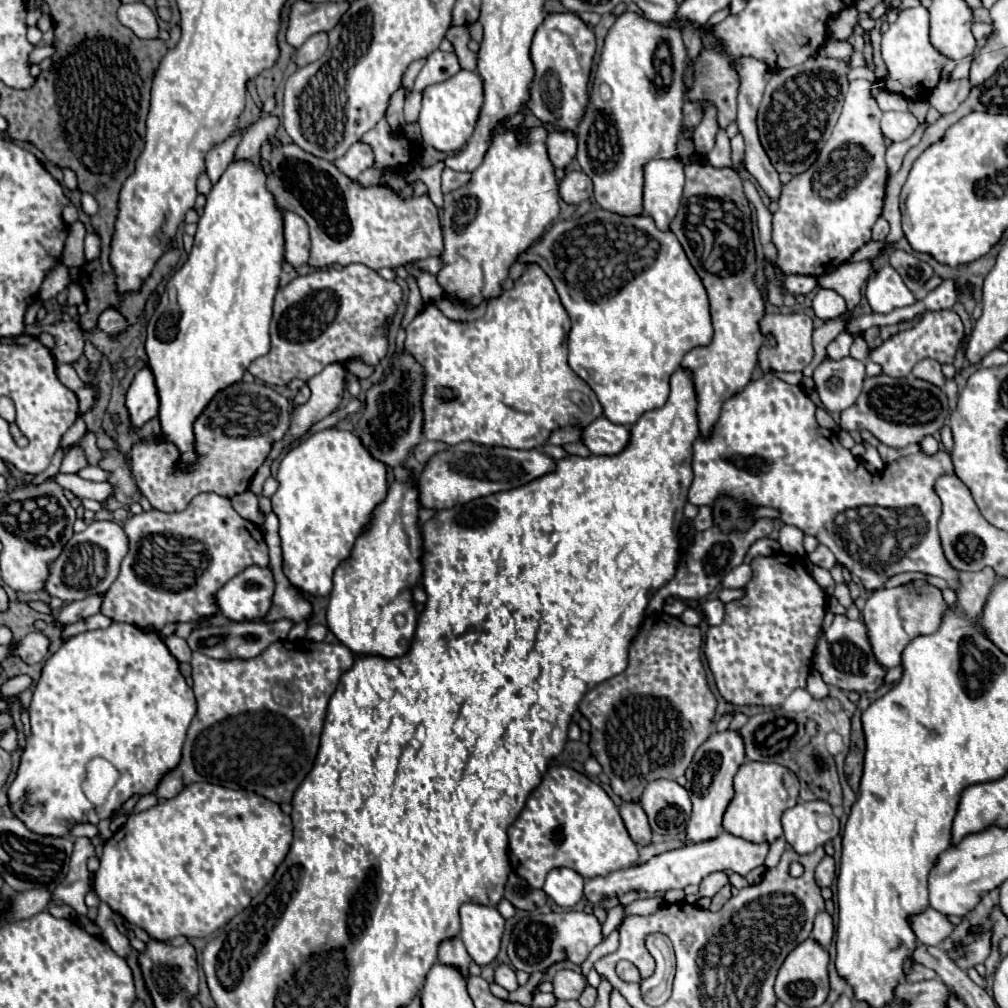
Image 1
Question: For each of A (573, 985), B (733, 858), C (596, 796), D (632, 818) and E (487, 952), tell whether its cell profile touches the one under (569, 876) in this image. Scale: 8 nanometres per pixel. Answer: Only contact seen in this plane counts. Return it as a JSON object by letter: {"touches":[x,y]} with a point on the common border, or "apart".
{"A":"apart","B":{"touches":[582,890]},"C":{"touches":[562,867]},"D":"apart","E":"apart"}

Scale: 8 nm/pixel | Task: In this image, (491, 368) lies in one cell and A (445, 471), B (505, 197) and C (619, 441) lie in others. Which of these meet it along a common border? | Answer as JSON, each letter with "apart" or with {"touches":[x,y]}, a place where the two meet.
{"A":{"touches":[493,445]},"B":{"touches":[496,296]},"C":{"touches":[591,421]}}

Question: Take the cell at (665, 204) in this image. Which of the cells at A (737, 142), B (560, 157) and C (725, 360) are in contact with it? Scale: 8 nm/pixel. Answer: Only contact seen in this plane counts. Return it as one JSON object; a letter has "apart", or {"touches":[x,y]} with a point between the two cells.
{"A":"apart","B":"apart","C":{"touches":[681,198]}}

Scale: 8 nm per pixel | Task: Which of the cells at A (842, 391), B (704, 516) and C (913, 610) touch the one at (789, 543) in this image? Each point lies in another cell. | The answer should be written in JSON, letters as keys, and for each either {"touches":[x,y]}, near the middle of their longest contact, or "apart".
{"A":"apart","B":"apart","C":"apart"}

